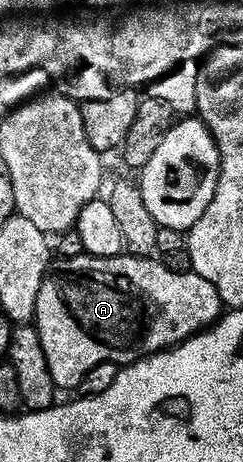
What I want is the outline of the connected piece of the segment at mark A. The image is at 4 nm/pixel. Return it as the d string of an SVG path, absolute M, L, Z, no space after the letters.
M85 256L65 258L59 264L61 266L57 265L42 284L34 325L42 336L42 352L46 352L46 364L50 364L50 376L54 376L54 384L60 392L79 391L82 380L91 370L98 368L98 364L115 362L123 368L180 346L195 334L202 334L215 326L226 310L210 280L202 280L202 276L194 272L170 272L160 260Z

